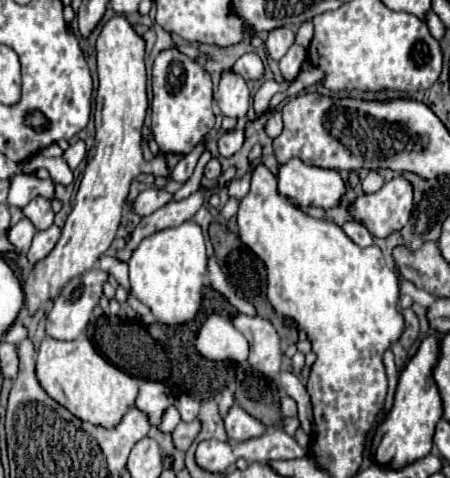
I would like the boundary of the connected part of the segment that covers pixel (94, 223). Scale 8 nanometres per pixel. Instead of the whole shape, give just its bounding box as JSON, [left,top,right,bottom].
[24,16,148,316]

